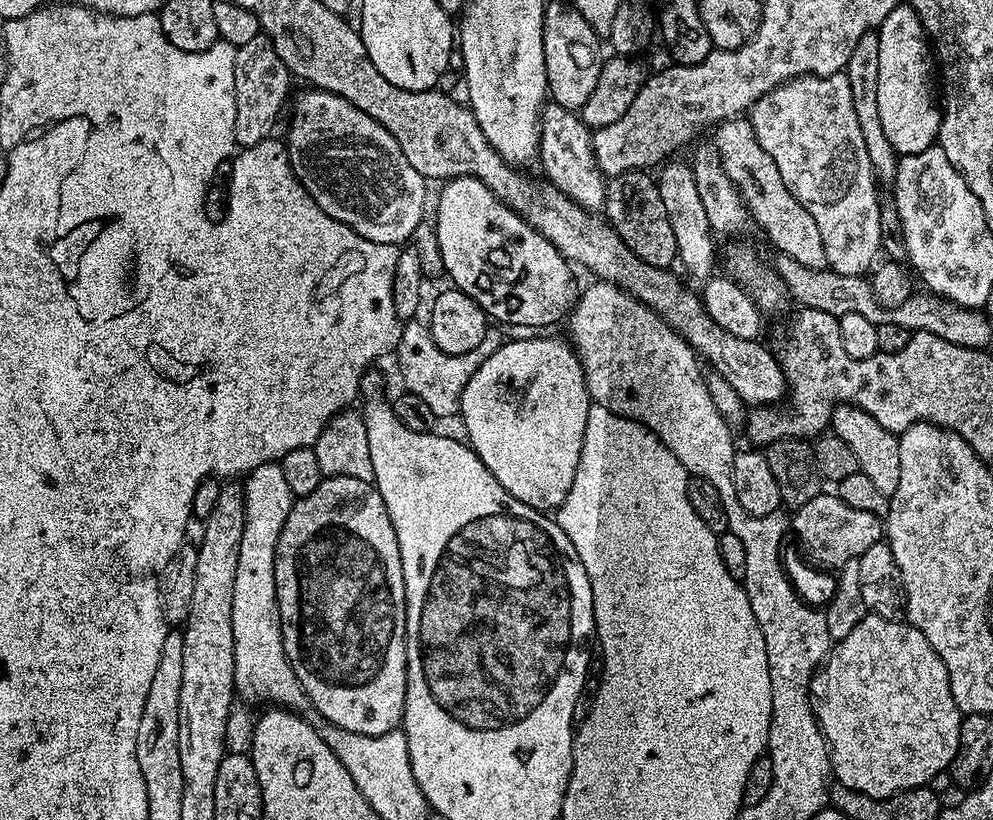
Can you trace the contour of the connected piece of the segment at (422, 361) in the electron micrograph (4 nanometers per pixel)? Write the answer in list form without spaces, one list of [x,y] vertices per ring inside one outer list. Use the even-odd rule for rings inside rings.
[[[408,324],[401,329],[400,340],[394,349],[398,372],[406,386],[405,391],[418,397],[421,405],[427,407],[428,413],[433,417],[448,416],[451,412],[453,415],[457,411],[457,403],[460,401],[460,394],[465,388],[466,382],[478,370],[478,366],[482,366],[487,358],[490,358],[490,355],[494,354],[494,351],[504,343],[503,331],[494,326],[489,327],[484,336],[496,336],[496,340],[488,340],[488,344],[480,342],[471,351],[458,356],[447,355],[438,350],[432,332],[426,324],[414,325]]]

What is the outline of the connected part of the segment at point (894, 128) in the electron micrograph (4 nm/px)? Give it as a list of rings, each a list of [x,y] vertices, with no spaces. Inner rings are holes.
[[[901,2],[887,15],[878,29],[878,58],[876,76],[876,116],[890,147],[900,156],[918,154],[933,147],[940,135],[941,109],[932,97],[928,81],[930,41],[920,25],[911,3]]]

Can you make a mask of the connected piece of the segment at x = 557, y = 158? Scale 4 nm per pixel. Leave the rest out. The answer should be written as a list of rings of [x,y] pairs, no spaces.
[[[555,102],[549,103],[542,112],[540,135],[539,163],[544,164],[544,172],[548,180],[557,188],[561,197],[567,197],[573,204],[589,213],[598,213],[605,207],[606,177],[596,165],[596,153],[592,149],[592,132],[580,120],[579,115],[571,108],[564,108]]]

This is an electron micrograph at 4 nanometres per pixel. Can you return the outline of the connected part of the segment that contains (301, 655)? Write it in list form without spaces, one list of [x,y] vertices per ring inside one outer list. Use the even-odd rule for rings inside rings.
[[[330,476],[320,483],[318,490],[314,490],[314,494],[299,497],[293,503],[290,514],[286,518],[286,526],[282,526],[282,534],[278,538],[278,546],[276,547],[276,601],[278,602],[278,610],[280,611],[280,629],[282,630],[282,638],[284,639],[284,653],[294,670],[294,674],[298,678],[298,682],[302,685],[304,692],[308,696],[309,705],[313,709],[316,707],[324,715],[323,719],[327,723],[333,724],[336,728],[341,728],[342,730],[350,730],[351,732],[366,734],[367,736],[381,736],[387,732],[399,729],[404,718],[404,703],[406,702],[406,694],[408,693],[408,615],[406,614],[406,586],[402,578],[402,558],[398,550],[398,538],[394,534],[394,526],[390,522],[390,514],[386,510],[386,502],[382,498],[382,494],[376,489],[375,483],[367,484],[358,478]]]

